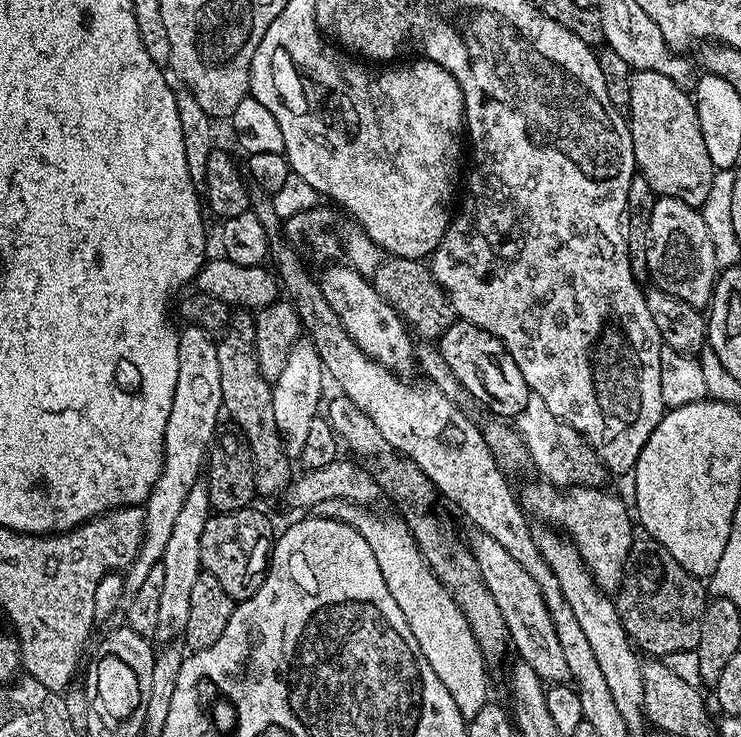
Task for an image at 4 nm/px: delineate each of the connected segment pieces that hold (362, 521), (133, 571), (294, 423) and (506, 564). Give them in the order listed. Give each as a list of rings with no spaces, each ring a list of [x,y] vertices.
[[[336,502],[331,508],[335,519],[357,528],[362,538],[366,538],[370,550],[374,550],[378,570],[382,570],[382,578],[386,578],[386,586],[390,594],[394,594],[394,602],[398,602],[398,610],[402,610],[413,640],[422,650],[426,662],[434,666],[434,674],[438,674],[442,686],[450,690],[454,706],[458,706],[465,718],[476,716],[478,710],[482,710],[482,706],[490,700],[489,669],[460,606],[455,604],[440,578],[435,576],[424,560],[413,529],[408,529],[404,524],[376,524],[374,517],[367,516],[363,507],[353,503]]]
[[[188,326],[184,329],[179,333],[178,382],[174,382],[174,402],[170,402],[170,418],[166,422],[162,470],[148,493],[144,514],[144,541],[134,562],[123,573],[124,591],[128,594],[139,590],[142,581],[150,575],[150,570],[154,570],[154,566],[163,561],[174,521],[186,502],[186,494],[190,494],[193,485],[201,477],[209,447],[218,432],[216,423],[220,416],[222,420],[224,403],[222,378],[218,371],[217,341],[213,333],[205,328]]]
[[[297,340],[287,355],[286,366],[272,382],[274,422],[278,425],[280,436],[284,440],[284,450],[290,458],[298,458],[306,442],[307,433],[316,415],[320,412],[322,388],[326,384],[326,373],[318,352],[314,350],[311,340]]]
[[[472,528],[468,532],[474,544],[474,556],[480,565],[481,577],[506,620],[513,649],[519,654],[517,657],[521,663],[530,666],[544,683],[567,683],[571,679],[569,666],[538,582],[503,549],[500,542],[480,529]]]

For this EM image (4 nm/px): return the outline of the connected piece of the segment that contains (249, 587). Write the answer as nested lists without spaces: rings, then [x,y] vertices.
[[[254,506],[242,511],[209,515],[202,530],[199,558],[201,567],[218,579],[226,594],[237,602],[249,600],[260,588],[274,547],[274,531],[266,515]]]

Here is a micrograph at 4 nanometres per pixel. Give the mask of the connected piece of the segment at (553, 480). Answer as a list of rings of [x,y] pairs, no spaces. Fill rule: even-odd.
[[[532,394],[528,397],[528,405],[521,416],[515,417],[515,427],[524,437],[524,445],[528,447],[528,456],[532,466],[536,466],[547,483],[566,488],[598,488],[605,482],[606,469],[598,454],[592,449],[586,437],[574,426],[560,420],[538,398]]]

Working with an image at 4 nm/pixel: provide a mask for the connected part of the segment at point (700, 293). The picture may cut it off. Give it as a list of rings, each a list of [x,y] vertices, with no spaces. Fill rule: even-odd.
[[[669,196],[657,199],[654,214],[650,214],[646,267],[651,283],[657,289],[686,302],[691,308],[704,310],[711,305],[720,267],[715,260],[710,232],[699,209]]]

